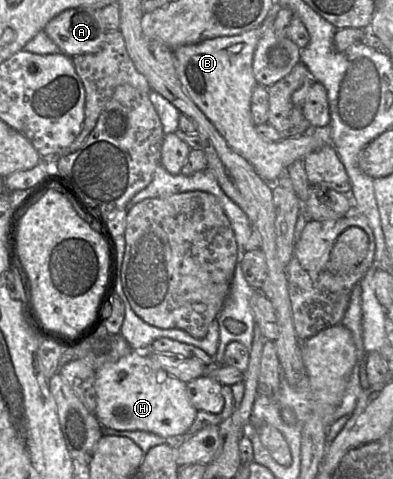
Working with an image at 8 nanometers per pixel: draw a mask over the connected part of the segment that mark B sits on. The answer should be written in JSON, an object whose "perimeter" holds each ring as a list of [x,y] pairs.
{"perimeter":[[[257,27],[238,35],[221,36],[197,44],[184,45],[173,50],[173,55],[176,72],[186,94],[212,122],[228,145],[253,166],[258,176],[267,183],[275,183],[291,163],[305,158],[311,152],[331,142],[327,134],[321,130],[310,130],[279,141],[266,140],[256,132],[256,125],[251,115],[251,97],[257,84],[253,74],[253,56],[260,36],[261,28]]]}

